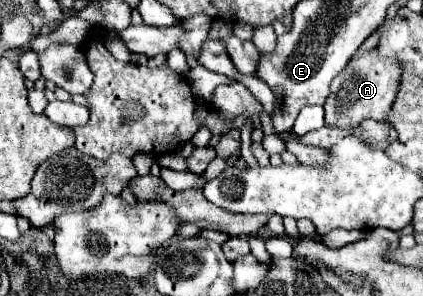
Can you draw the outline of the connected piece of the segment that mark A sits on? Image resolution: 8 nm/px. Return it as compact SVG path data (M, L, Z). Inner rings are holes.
M371 49L349 65L331 81L331 93L325 101L325 125L329 127L357 127L363 119L385 121L395 101L399 87L399 63L379 59L377 51Z

